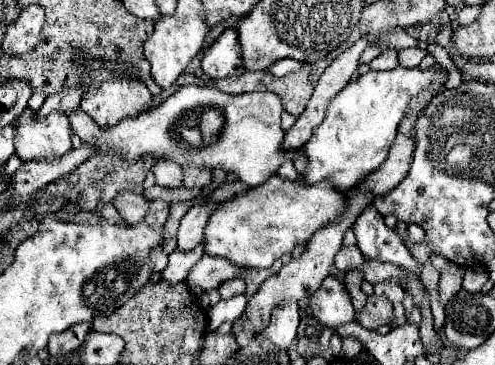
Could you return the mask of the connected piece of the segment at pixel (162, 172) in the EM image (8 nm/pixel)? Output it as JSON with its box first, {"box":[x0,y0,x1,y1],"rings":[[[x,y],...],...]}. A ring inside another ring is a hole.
{"box":[153,159,181,187],"rings":[[[157,159],[153,165],[153,175],[161,187],[181,187],[181,167],[169,159]]]}

